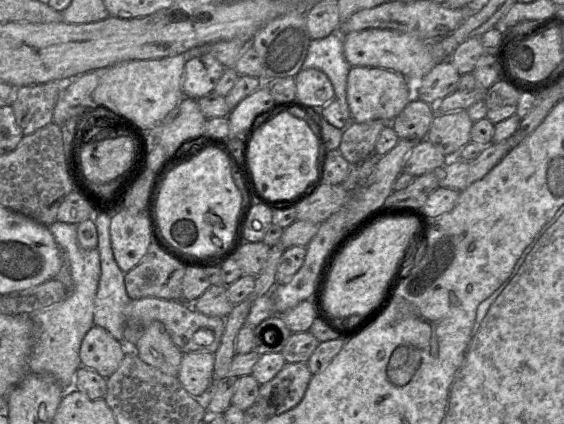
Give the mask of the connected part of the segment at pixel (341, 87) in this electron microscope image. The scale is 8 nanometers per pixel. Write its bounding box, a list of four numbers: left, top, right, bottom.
[302,32,354,126]

